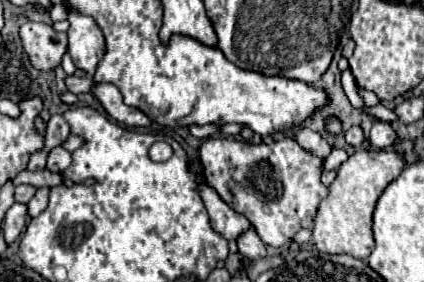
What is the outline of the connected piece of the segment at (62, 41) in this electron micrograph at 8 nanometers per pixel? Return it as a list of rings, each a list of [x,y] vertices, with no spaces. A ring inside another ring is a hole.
[[[25,22],[19,28],[19,36],[33,68],[41,72],[55,70],[67,52],[67,34],[53,30],[49,24]]]

